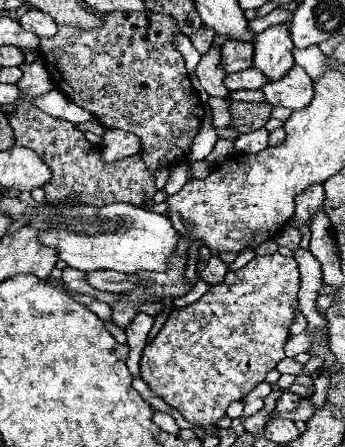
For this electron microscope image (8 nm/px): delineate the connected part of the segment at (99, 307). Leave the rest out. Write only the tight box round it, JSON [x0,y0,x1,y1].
[87,300,112,322]

